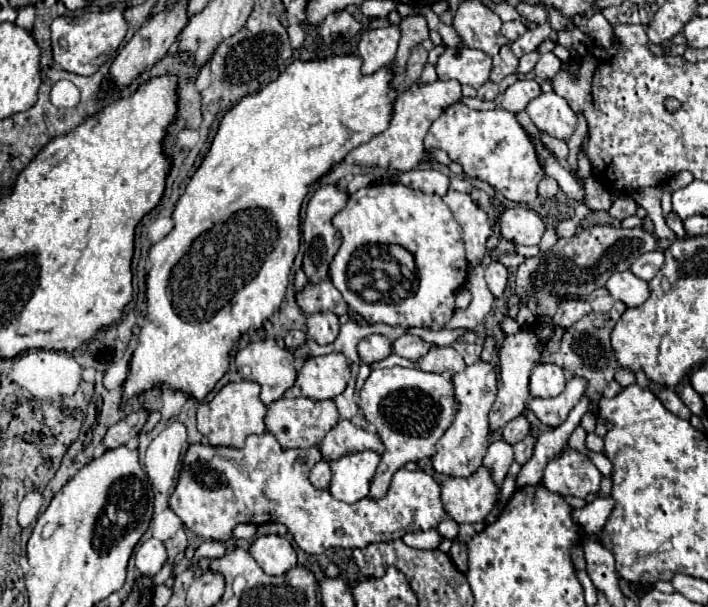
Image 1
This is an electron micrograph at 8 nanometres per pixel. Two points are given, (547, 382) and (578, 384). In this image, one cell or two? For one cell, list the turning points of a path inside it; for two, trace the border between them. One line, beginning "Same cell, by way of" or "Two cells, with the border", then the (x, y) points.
Two cells, with the border (531, 398), (557, 397), (558, 395), (560, 395), (562, 391), (564, 391), (565, 382), (567, 379)

